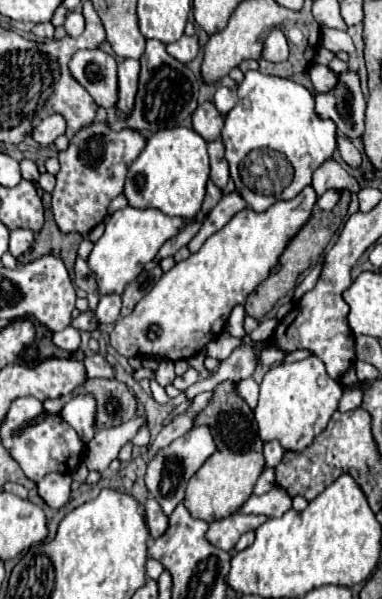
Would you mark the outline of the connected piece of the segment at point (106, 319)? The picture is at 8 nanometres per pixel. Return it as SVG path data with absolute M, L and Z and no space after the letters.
M103 295L99 299L99 305L97 305L97 319L99 319L99 325L111 325L119 319L119 311L121 311L121 297L119 295Z

